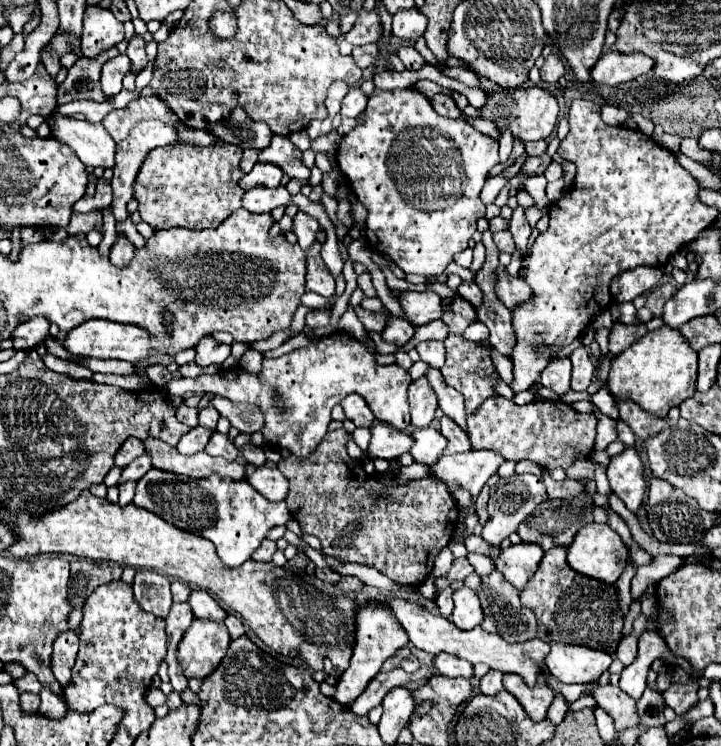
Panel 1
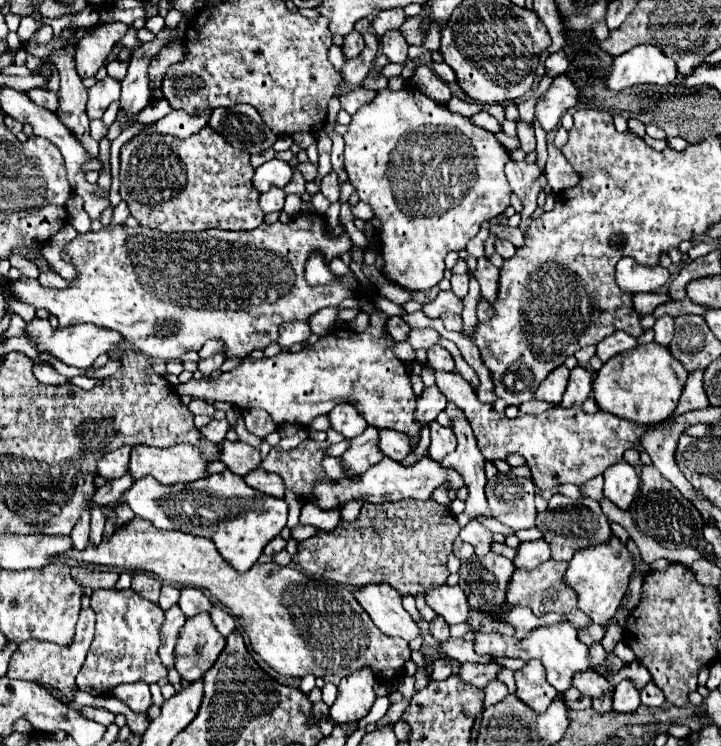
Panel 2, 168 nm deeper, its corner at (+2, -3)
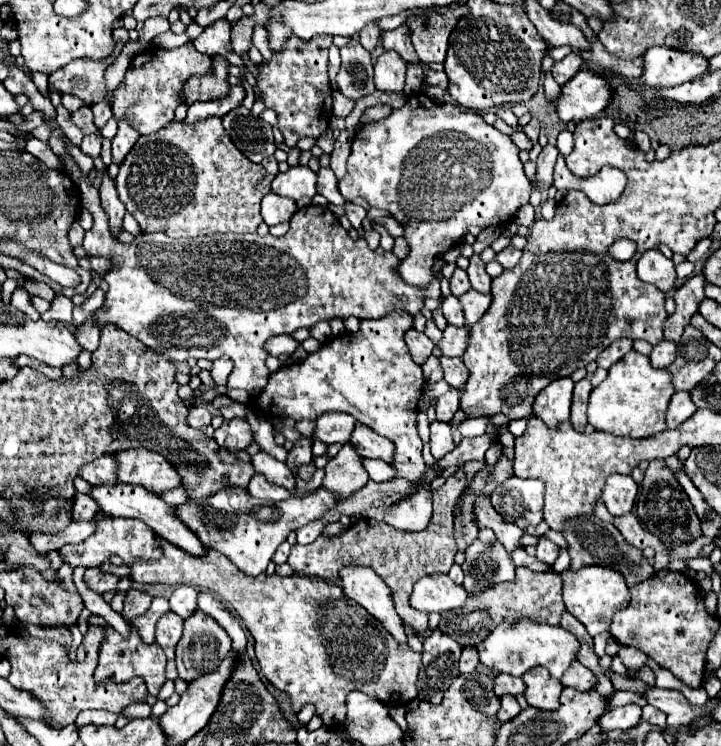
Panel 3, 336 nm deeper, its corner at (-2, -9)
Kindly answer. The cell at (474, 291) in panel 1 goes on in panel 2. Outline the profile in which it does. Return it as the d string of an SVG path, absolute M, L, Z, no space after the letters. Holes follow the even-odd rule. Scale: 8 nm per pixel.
M462 274L462 276L452 276L450 278L452 282L452 292L460 298L464 298L468 294L468 274Z

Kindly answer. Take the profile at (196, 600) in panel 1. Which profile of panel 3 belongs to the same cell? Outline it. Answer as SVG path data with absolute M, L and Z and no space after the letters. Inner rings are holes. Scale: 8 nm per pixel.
M180 584L178 588L174 588L172 596L170 596L170 610L176 612L182 618L188 618L198 606L196 606L196 596L198 592L194 588L190 588L188 584Z

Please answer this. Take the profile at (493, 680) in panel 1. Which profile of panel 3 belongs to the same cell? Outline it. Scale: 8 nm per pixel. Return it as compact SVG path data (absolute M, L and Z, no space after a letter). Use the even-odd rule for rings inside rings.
M504 696L504 698L500 698L500 702L502 702L502 708L500 708L500 712L498 712L498 720L504 724L504 722L510 722L512 718L516 718L520 712L522 712L522 708L520 708L520 704L516 702L516 698L512 698L512 696Z

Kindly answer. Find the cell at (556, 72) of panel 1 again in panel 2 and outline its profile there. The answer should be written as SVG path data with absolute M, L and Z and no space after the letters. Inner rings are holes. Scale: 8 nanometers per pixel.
M556 52L556 54L550 54L546 58L544 66L546 66L546 74L556 78L560 74L566 74L566 70L568 70L568 58L566 58L564 52Z

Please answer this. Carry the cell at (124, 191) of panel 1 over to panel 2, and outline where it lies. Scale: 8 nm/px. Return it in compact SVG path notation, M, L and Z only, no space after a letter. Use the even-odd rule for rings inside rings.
M172 110L168 116L156 120L154 124L148 124L142 130L142 134L144 136L170 134L174 138L188 138L188 136L196 134L200 128L204 128L208 124L208 116L210 116L210 112L204 112L204 116L188 116L186 112Z

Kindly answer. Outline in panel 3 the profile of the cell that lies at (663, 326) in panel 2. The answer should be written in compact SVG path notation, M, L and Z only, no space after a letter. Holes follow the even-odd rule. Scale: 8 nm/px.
M662 340L658 346L654 346L654 350L650 354L650 362L658 370L668 368L674 362L674 358L676 358L676 344L668 342L668 340Z

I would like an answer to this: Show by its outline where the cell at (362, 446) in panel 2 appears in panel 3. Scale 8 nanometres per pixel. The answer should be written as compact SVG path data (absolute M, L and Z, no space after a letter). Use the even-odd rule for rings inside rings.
M344 444L338 456L326 464L324 472L326 476L322 480L322 486L330 490L336 500L348 498L370 480L368 472L362 466L362 458L348 444Z

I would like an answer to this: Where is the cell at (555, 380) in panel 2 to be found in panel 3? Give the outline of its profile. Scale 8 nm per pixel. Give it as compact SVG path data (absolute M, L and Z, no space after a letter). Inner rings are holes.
M558 378L556 382L550 382L534 400L534 416L538 416L548 428L558 428L568 420L572 388L572 378Z

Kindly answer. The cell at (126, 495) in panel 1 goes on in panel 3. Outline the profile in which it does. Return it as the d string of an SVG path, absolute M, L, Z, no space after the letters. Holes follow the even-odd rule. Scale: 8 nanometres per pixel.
M100 512L94 516L94 522L96 522L96 530L92 536L88 536L80 544L68 544L68 546L62 546L58 550L62 554L62 558L72 568L76 568L76 566L84 566L84 568L100 566L112 554L120 556L126 566L134 564L136 558L158 560L162 556L162 546L158 544L158 534L150 526L146 526L144 522L140 522L136 518L104 518L104 514L100 514Z

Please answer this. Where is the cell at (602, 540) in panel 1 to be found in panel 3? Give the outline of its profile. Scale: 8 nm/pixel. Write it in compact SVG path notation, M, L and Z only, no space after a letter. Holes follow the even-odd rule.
M586 566L584 570L576 570L576 572L566 570L560 576L562 576L562 598L566 604L566 610L586 626L592 638L596 634L606 632L610 628L614 612L624 610L630 602L628 586L622 574L616 574L614 570L606 570L602 566Z

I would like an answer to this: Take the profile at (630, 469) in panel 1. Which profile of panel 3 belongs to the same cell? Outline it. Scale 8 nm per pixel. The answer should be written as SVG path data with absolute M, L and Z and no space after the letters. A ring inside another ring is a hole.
M612 474L612 478L608 478L608 482L602 488L602 502L612 516L628 514L634 508L636 496L638 484L632 480L632 476Z

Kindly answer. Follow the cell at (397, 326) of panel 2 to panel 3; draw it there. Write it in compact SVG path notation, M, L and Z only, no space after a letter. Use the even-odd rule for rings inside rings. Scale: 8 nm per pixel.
M414 328L408 330L406 344L408 344L408 348L410 348L412 360L414 360L418 366L422 366L422 364L428 360L428 356L432 354L432 350L434 350L434 344L430 342L430 338L428 338L426 334L422 334L422 332L416 332Z

